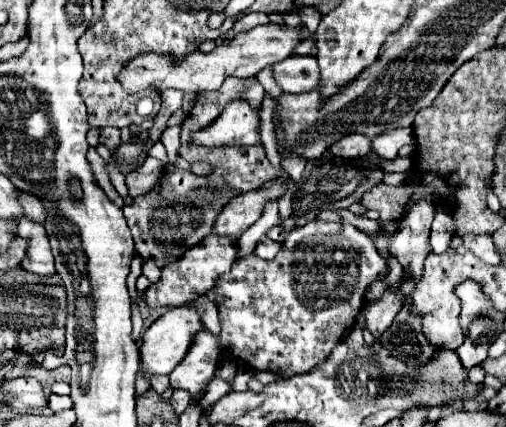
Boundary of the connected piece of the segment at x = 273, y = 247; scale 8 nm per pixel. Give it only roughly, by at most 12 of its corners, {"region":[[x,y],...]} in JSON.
{"region":[[270,238],[258,242],[254,254],[272,260],[282,244]]}

